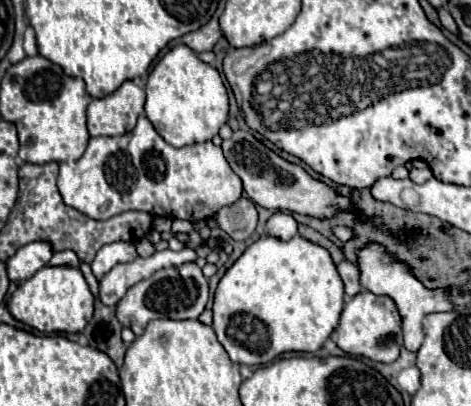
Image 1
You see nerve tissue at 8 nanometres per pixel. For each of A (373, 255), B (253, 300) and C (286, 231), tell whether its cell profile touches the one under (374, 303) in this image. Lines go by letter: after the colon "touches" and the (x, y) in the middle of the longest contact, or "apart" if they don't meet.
A: touches (395, 306)
B: touches (339, 316)
C: apart

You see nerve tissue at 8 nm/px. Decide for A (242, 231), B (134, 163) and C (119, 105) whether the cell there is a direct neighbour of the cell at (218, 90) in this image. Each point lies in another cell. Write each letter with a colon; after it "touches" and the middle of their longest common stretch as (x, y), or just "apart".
A: apart
B: touches (166, 140)
C: touches (145, 97)

